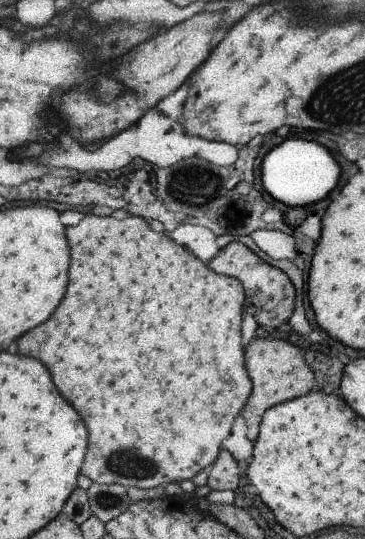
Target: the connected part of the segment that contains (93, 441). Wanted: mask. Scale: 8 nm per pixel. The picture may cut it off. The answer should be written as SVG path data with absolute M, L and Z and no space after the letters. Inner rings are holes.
M84 215L78 225L64 227L64 237L68 241L68 289L60 299L54 313L38 327L24 333L16 345L18 353L26 357L38 359L52 375L52 383L60 391L62 397L70 401L70 405L82 417L88 429L88 445L84 453L84 461L80 467L80 475L88 477L92 483L100 485L120 485L120 487L134 487L134 489L154 489L162 483L174 483L182 479L194 477L198 471L208 467L218 451L220 441L228 435L232 419L244 405L250 393L250 381L242 367L242 349L240 349L240 303L244 293L240 283L232 277L212 273L202 261L192 257L188 251L182 253L182 247L172 243L164 233L152 231L140 217L130 215L112 215L112 217L96 217Z

